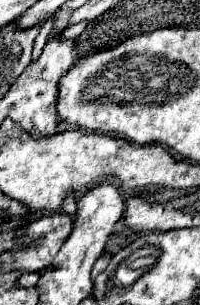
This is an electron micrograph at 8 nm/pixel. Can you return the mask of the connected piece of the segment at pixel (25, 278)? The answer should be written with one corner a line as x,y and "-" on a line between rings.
45,269
34,271
34,272
26,272
22,275
22,277
18,280
17,284
21,288
27,288
30,286
36,286
38,280
41,275
44,273

